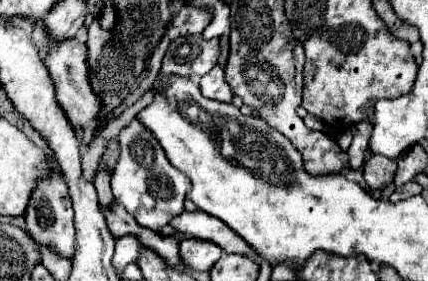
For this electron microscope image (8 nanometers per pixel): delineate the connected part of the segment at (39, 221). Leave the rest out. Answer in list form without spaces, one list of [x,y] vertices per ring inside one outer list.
[[[51,170],[47,178],[39,182],[39,188],[35,188],[35,194],[31,196],[31,204],[27,206],[27,216],[25,216],[25,228],[31,232],[33,240],[49,248],[61,258],[73,260],[75,256],[75,224],[73,224],[73,208],[71,200],[67,196],[67,184],[61,176],[61,172]]]

